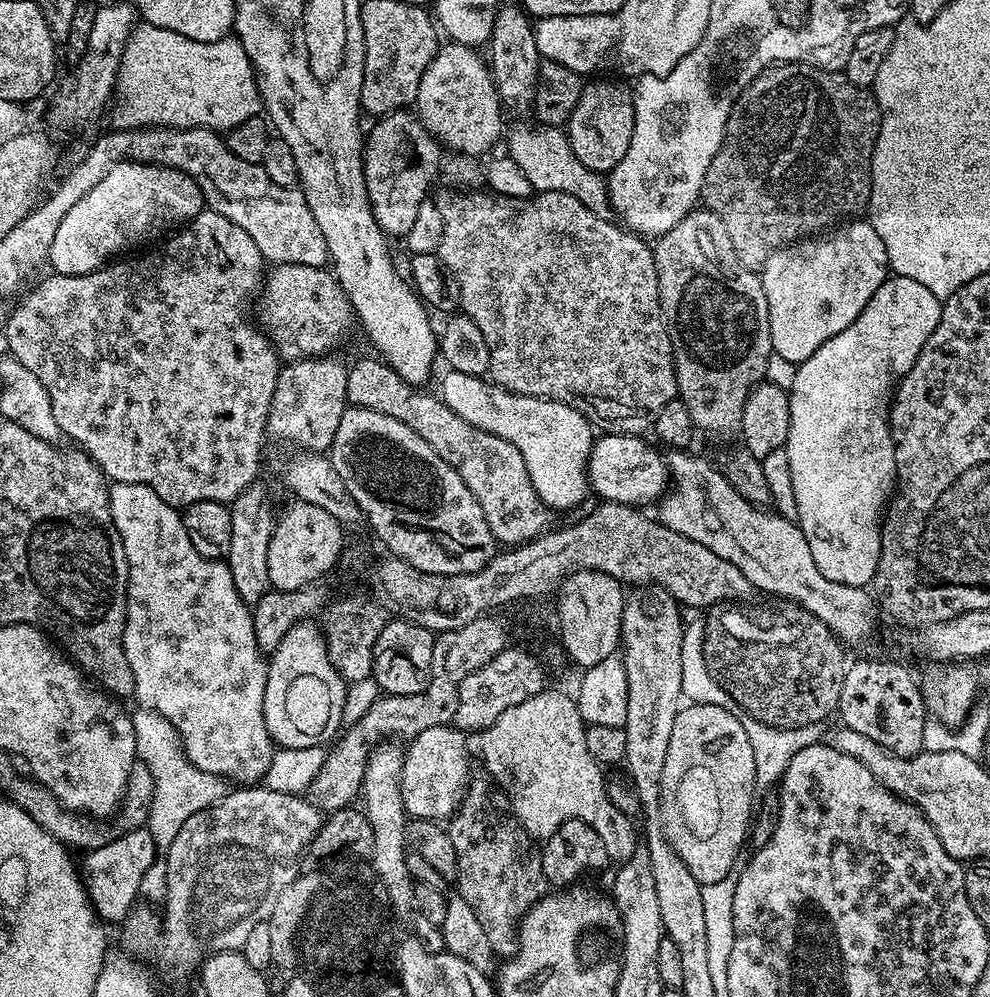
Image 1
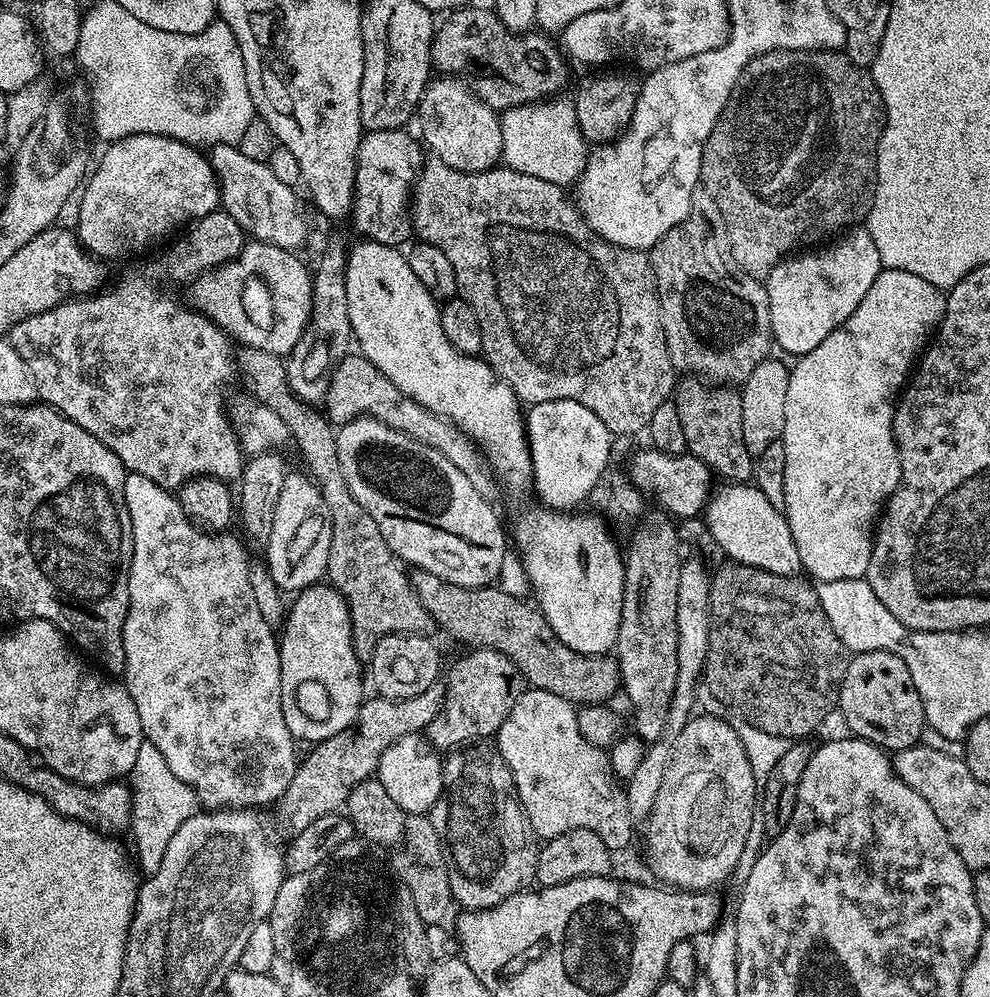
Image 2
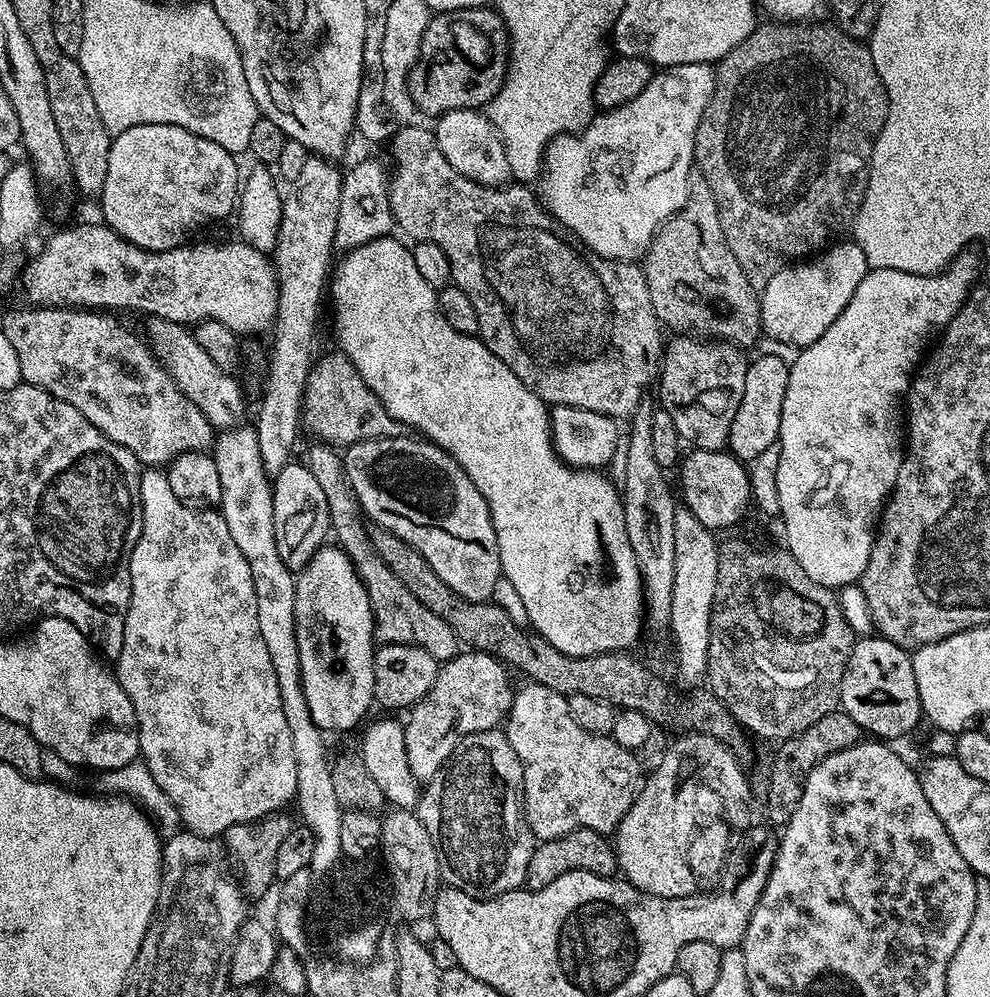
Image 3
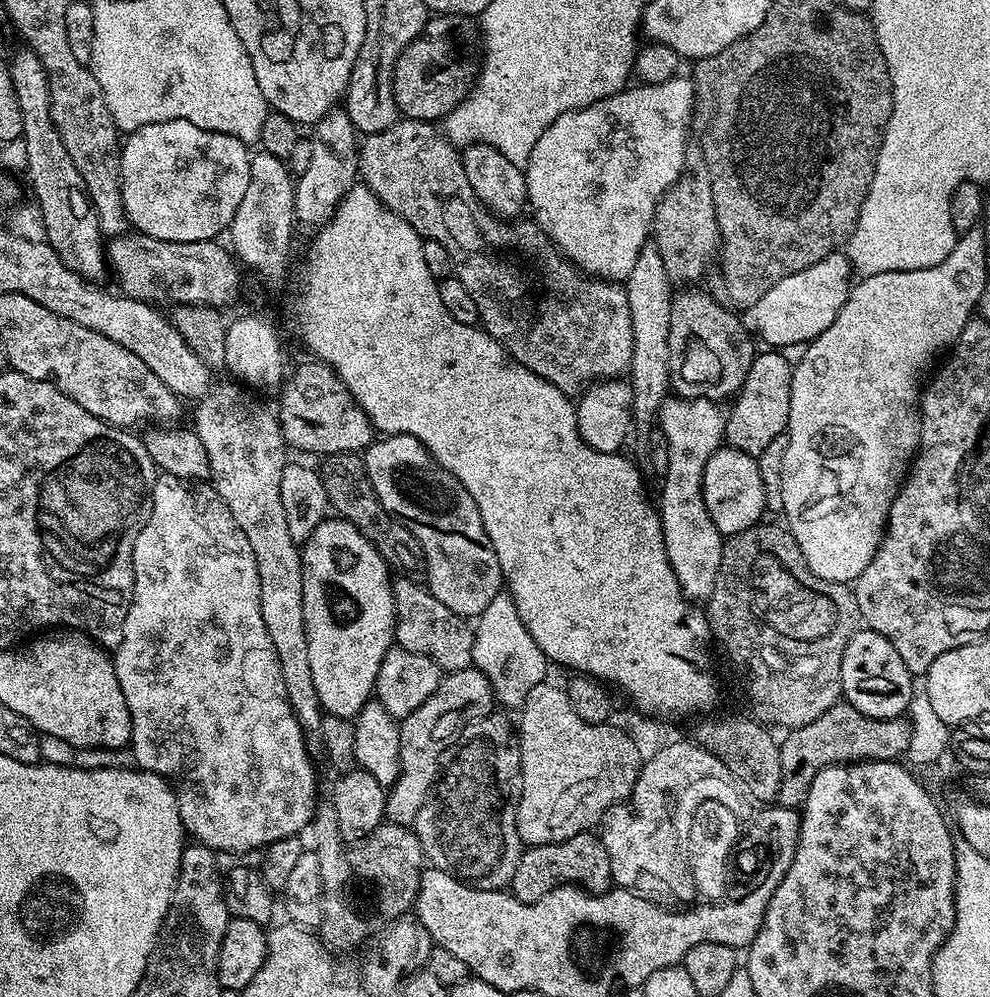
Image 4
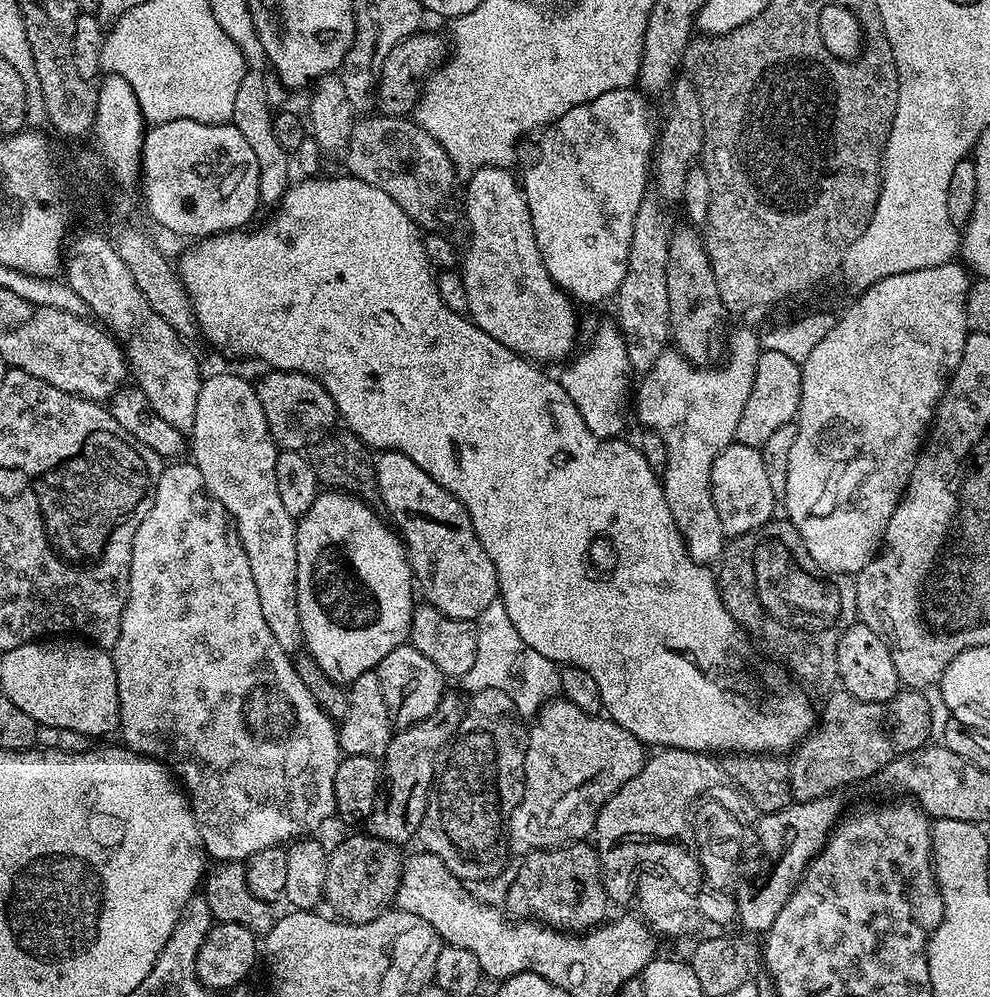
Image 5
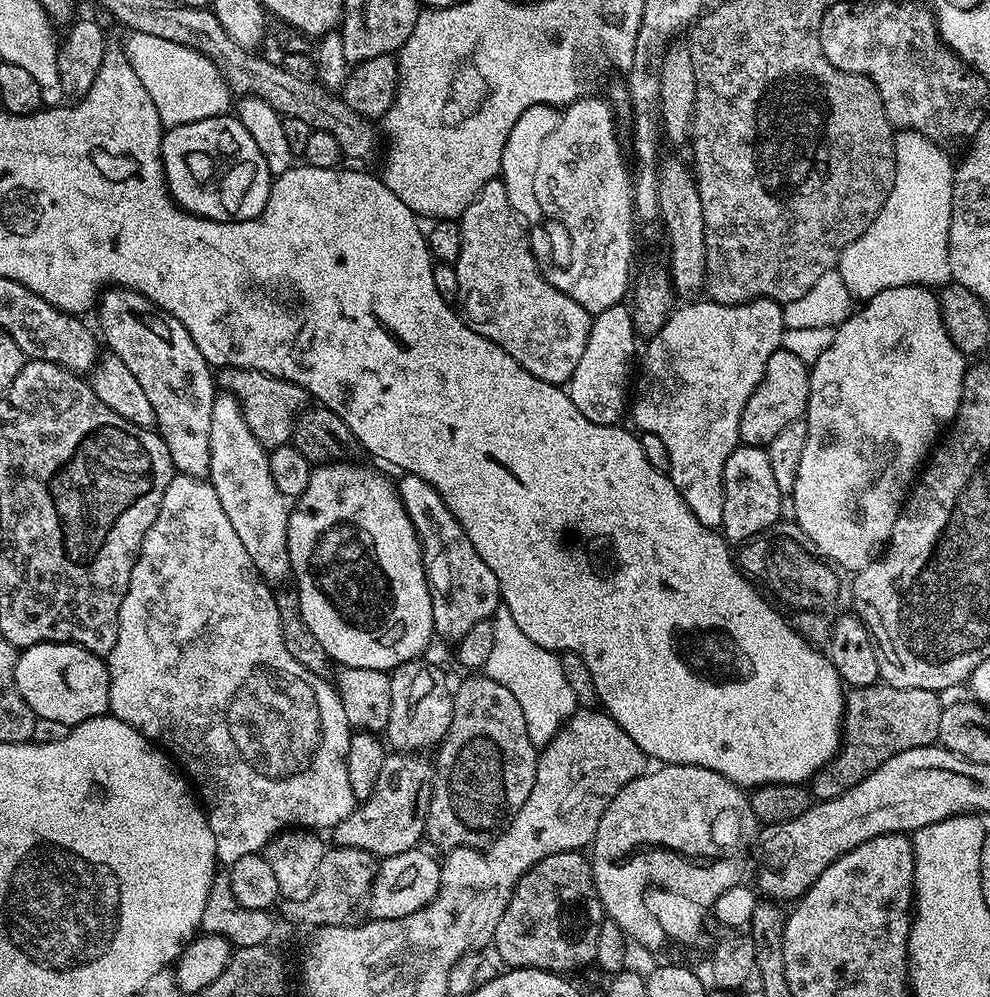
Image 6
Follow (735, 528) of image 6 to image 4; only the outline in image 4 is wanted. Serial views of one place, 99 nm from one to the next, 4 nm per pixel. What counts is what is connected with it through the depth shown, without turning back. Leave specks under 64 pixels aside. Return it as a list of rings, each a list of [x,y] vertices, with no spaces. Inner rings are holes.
[[[721,446],[706,462],[706,470],[702,474],[702,498],[706,502],[706,510],[710,510],[710,518],[714,526],[718,526],[721,536],[727,538],[738,535],[742,530],[750,530],[761,523],[766,516],[766,490],[762,486],[762,470],[757,457],[742,454],[742,450]]]

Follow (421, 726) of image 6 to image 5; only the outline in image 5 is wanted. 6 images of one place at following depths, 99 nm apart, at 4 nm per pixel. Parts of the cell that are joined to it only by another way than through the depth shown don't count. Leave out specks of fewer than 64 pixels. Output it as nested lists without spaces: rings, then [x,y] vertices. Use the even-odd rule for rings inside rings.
[[[411,642],[399,644],[390,654],[386,654],[386,658],[382,658],[374,671],[378,682],[382,682],[388,715],[396,726],[417,724],[430,718],[430,714],[436,712],[436,707],[446,694],[446,677],[440,673],[438,666],[434,666],[434,662],[430,662],[430,658],[426,658],[426,654],[422,654]]]

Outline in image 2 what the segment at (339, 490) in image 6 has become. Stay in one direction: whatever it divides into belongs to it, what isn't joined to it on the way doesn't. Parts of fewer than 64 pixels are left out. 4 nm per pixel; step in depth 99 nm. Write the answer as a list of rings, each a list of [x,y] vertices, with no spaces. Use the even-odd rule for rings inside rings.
[[[321,582],[319,584],[312,584],[309,588],[302,589],[301,592],[295,593],[293,602],[287,609],[286,615],[282,621],[282,629],[278,636],[278,643],[280,646],[280,685],[282,686],[282,718],[286,720],[286,730],[290,730],[293,740],[303,742],[303,740],[312,740],[311,742],[319,742],[326,738],[334,738],[334,734],[338,734],[342,730],[346,730],[356,721],[356,715],[360,709],[361,704],[366,699],[364,693],[364,684],[366,688],[366,676],[360,673],[360,664],[362,664],[362,657],[356,652],[356,647],[352,645],[352,627],[350,626],[350,614],[346,602],[342,598],[342,594],[331,583]]]

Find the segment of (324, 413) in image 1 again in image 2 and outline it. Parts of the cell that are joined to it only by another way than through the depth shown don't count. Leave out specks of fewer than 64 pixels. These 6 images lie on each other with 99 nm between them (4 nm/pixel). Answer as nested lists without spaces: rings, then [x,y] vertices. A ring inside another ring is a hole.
[[[332,244],[320,256],[316,268],[312,272],[312,313],[308,319],[308,328],[298,338],[294,350],[286,357],[288,370],[288,385],[293,394],[305,404],[319,405],[323,401],[328,387],[332,381],[334,370],[342,362],[344,356],[349,355],[354,344],[352,327],[350,326],[350,306],[346,302],[346,266],[348,265],[348,253],[345,245]]]

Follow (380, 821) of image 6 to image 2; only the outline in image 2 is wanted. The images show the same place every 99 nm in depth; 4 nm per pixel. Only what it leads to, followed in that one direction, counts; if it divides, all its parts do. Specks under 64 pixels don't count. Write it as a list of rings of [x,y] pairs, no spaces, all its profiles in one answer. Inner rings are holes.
[[[472,648],[466,652],[468,653],[449,672],[447,669],[446,679],[442,684],[444,704],[440,707],[440,713],[428,723],[426,729],[426,740],[431,747],[433,744],[436,748],[452,750],[471,741],[468,740],[471,736],[480,736],[476,738],[495,737],[497,730],[502,726],[502,722],[510,714],[514,702],[518,702],[520,695],[526,691],[524,676],[518,670],[518,666],[514,666],[514,662],[510,662],[510,658],[506,658],[506,654],[498,654],[498,650],[490,650],[489,648]]]

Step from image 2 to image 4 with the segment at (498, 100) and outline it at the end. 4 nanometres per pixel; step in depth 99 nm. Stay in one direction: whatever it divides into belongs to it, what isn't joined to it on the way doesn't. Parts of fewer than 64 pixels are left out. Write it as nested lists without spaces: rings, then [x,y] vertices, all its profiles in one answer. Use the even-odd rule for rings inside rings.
[[[436,14],[402,50],[392,68],[392,93],[400,116],[410,120],[443,121],[467,98],[480,74],[482,37],[471,16]]]

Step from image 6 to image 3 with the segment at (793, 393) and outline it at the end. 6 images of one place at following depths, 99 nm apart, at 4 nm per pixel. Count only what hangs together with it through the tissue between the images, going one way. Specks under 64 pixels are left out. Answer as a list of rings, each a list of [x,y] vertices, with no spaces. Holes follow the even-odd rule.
[[[757,355],[746,370],[746,390],[742,390],[742,402],[738,402],[738,414],[730,426],[728,448],[739,460],[751,462],[780,439],[782,426],[782,402],[786,402],[789,365],[782,358]]]

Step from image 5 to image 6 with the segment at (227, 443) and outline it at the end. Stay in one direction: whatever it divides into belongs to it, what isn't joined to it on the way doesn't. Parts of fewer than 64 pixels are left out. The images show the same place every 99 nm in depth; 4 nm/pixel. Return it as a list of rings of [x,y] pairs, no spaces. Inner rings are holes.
[[[227,394],[217,395],[214,410],[210,414],[210,470],[207,479],[214,486],[218,494],[218,502],[222,502],[222,510],[226,510],[226,518],[230,518],[230,526],[234,526],[234,531],[242,541],[242,546],[246,546],[246,554],[250,554],[250,562],[254,562],[258,574],[262,579],[267,580],[269,585],[280,586],[276,584],[292,576],[288,553],[290,504],[274,486],[274,480],[270,474],[268,452],[258,442],[258,438],[254,438],[250,426],[246,426],[246,418],[242,414],[240,405]]]

